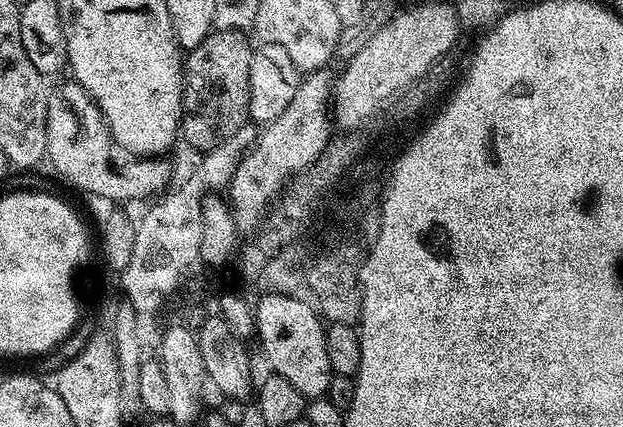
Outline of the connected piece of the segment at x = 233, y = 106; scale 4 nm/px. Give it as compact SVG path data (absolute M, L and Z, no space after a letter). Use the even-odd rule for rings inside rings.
M212 30L183 61L183 122L181 140L200 153L221 146L225 138L237 134L249 117L249 58L253 44L242 31Z

